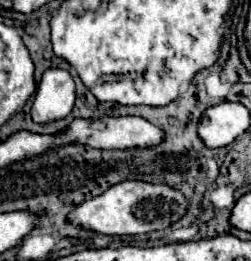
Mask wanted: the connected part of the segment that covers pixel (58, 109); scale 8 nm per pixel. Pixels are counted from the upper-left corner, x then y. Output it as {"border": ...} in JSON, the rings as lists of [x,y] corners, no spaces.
{"border":[[[47,69],[37,87],[31,117],[35,123],[65,119],[75,103],[75,83],[65,69]]]}

